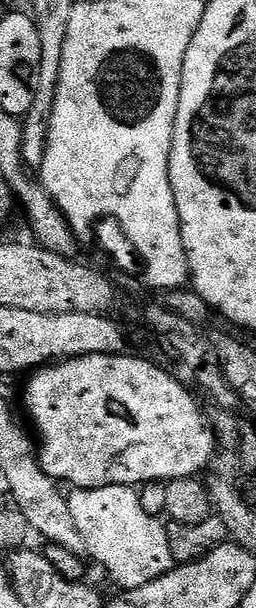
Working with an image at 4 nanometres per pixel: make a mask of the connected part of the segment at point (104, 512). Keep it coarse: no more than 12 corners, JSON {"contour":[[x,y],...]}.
{"contour":[[132,486],[75,489],[87,557],[141,587],[176,564]]}

